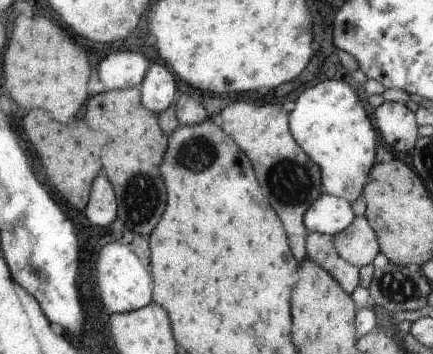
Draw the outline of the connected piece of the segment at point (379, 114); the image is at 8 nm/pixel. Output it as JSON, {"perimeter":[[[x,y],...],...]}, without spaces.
{"perimeter":[[[384,101],[375,108],[374,122],[381,130],[382,138],[394,152],[408,152],[417,144],[417,115],[406,104],[395,101]]]}

